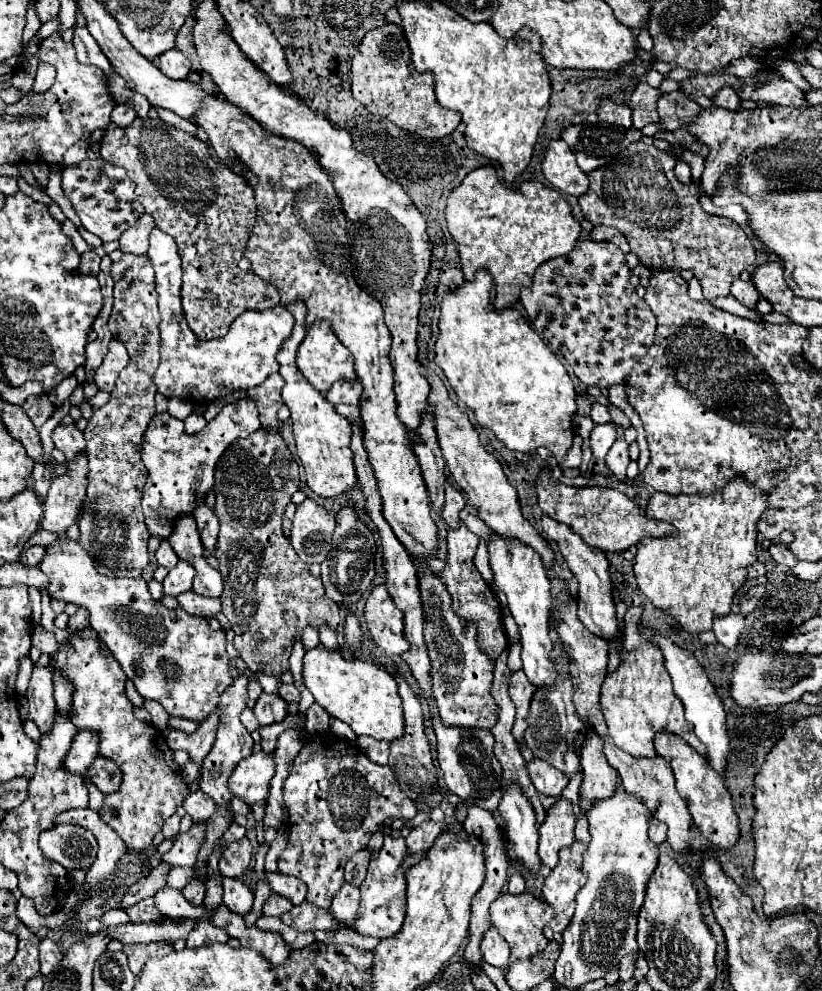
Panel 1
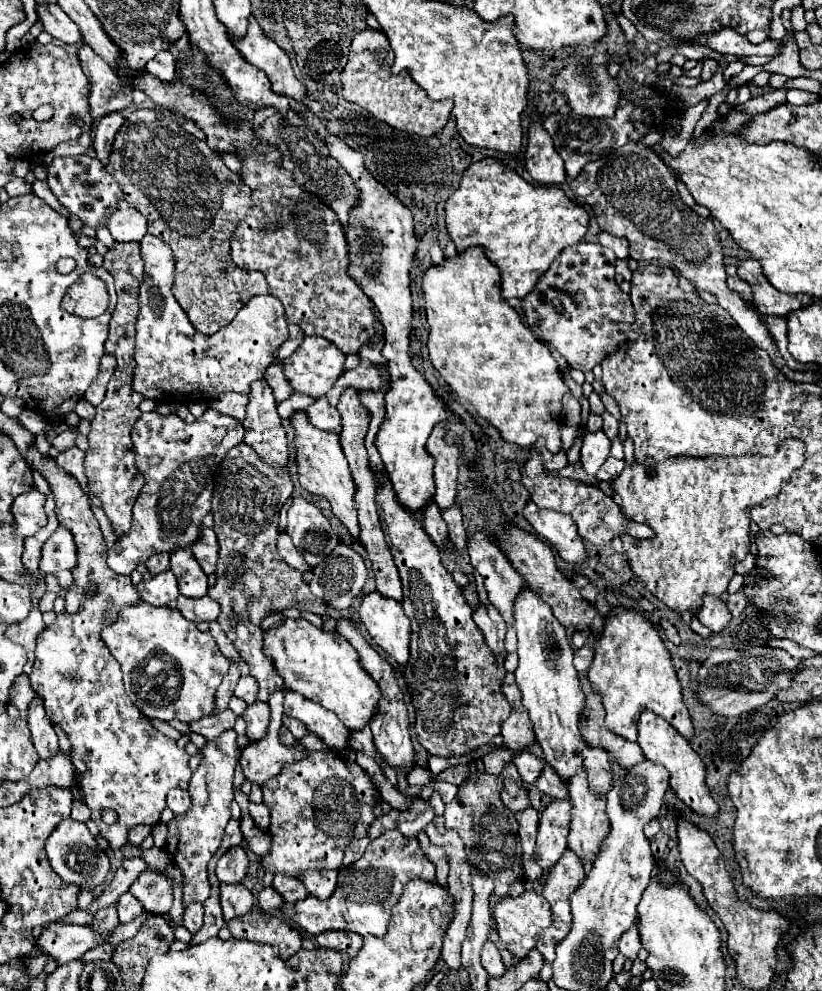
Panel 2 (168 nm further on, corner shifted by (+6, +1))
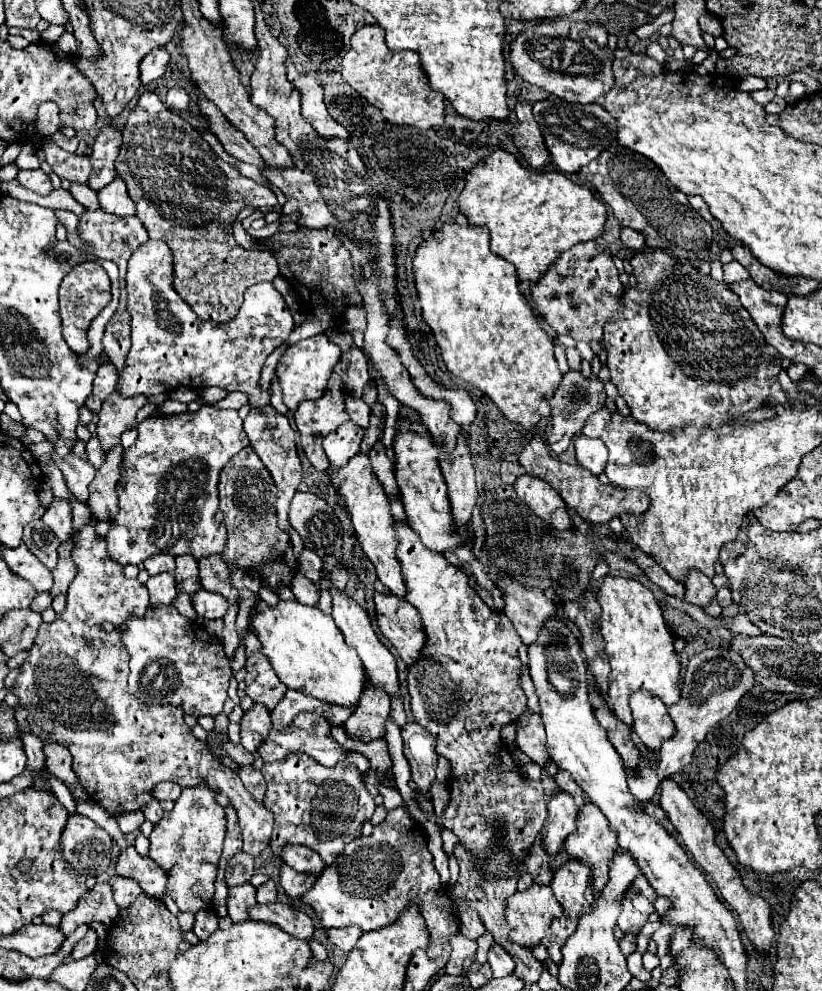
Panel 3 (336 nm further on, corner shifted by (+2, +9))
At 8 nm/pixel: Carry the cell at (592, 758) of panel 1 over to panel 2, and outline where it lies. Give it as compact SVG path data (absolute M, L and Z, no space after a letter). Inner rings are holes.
M579 771L569 783L571 793L571 831L567 847L585 861L595 861L601 841L611 831L609 819L605 815L605 799L599 799L589 793L587 775Z

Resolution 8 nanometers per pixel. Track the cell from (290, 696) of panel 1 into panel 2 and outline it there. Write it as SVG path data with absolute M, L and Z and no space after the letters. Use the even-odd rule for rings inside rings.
M293 691L285 693L283 709L285 709L287 717L299 719L309 731L319 735L329 749L341 751L347 745L349 731L339 721L339 717L335 713L331 713L331 711L303 699L303 695L293 693Z

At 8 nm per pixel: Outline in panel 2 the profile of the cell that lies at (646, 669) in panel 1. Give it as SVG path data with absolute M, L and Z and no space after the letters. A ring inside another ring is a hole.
M613 607L605 617L603 631L597 635L595 659L589 669L591 685L603 697L607 709L605 727L629 741L637 739L637 719L641 711L649 709L667 719L685 739L693 737L689 711L683 703L681 685L671 663L669 649L665 647L657 627L635 609Z

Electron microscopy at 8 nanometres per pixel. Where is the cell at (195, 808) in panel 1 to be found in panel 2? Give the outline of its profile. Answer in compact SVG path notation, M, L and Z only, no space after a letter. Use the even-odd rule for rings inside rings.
M171 789L167 793L167 807L175 813L181 815L183 811L187 811L191 807L191 797L185 789Z

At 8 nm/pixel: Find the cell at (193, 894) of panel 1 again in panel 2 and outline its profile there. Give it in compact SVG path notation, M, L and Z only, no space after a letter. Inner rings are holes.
M191 903L191 907L185 909L183 925L195 935L203 927L203 907L197 905L197 903Z

